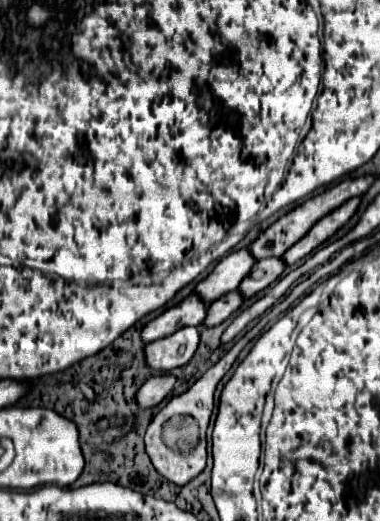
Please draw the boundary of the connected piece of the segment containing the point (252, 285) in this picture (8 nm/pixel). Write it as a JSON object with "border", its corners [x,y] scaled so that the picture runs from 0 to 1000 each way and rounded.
{"border":[[[711,493],[711,497],[695,497],[695,501],[679,501],[658,528],[647,528],[647,536],[637,536],[632,551],[626,551],[626,562],[653,574],[653,570],[668,570],[679,559],[700,555],[705,547],[716,547],[737,528],[742,520],[753,516],[753,509],[742,505],[742,497],[732,493]]]}

